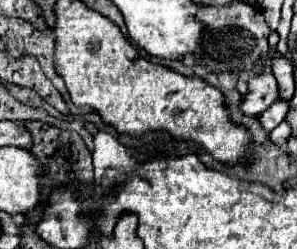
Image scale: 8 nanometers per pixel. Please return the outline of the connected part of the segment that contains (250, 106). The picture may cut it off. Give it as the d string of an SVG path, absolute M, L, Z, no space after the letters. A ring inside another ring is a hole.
M268 68L262 74L252 74L248 78L248 92L242 96L240 110L246 116L258 116L276 100L278 100L278 84L272 70Z

